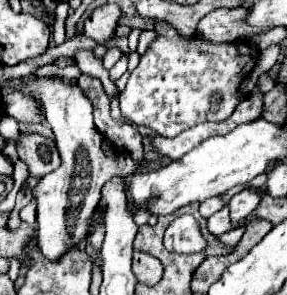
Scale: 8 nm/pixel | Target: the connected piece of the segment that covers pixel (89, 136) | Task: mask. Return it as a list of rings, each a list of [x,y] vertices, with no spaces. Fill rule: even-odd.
[[[36,76],[16,80],[16,86],[32,94],[34,98],[40,98],[48,126],[54,132],[54,140],[62,158],[62,166],[40,178],[40,182],[32,190],[32,196],[38,204],[36,246],[44,254],[44,258],[56,262],[68,250],[78,248],[80,242],[86,240],[86,234],[92,230],[90,216],[94,214],[100,202],[102,182],[106,182],[106,178],[112,178],[114,174],[128,176],[130,172],[140,168],[140,164],[134,164],[134,160],[130,160],[130,156],[126,154],[106,156],[102,152],[100,148],[102,134],[98,134],[92,122],[92,104],[90,100],[86,100],[78,86],[64,84],[58,78],[36,78]]]

